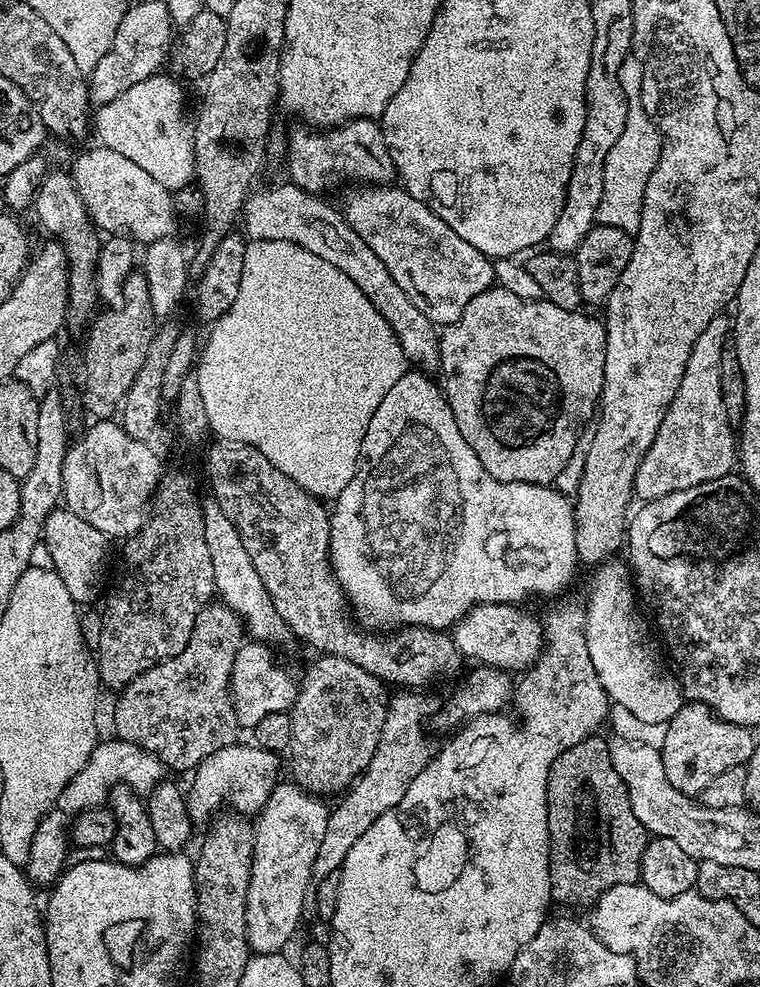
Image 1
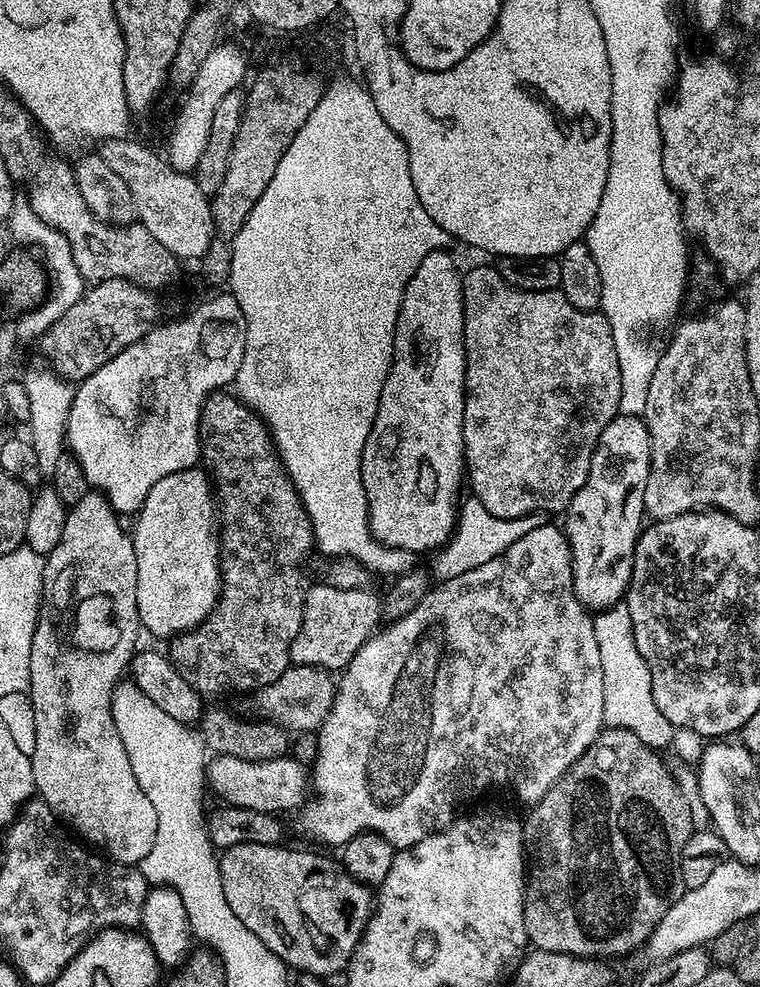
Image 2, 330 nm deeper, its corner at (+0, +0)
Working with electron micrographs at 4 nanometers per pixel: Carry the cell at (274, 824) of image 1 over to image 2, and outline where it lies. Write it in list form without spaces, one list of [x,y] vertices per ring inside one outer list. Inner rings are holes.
[[[543,522],[532,532],[525,534],[505,552],[491,558],[490,561],[480,566],[474,566],[472,570],[466,571],[456,578],[437,583],[435,587],[429,590],[421,602],[410,610],[404,617],[392,622],[388,629],[377,631],[372,637],[363,644],[358,650],[358,654],[354,654],[354,658],[339,673],[338,687],[336,697],[334,698],[334,706],[330,706],[330,714],[326,714],[326,722],[322,722],[322,726],[318,729],[318,754],[315,762],[310,766],[310,784],[314,789],[314,795],[299,809],[300,828],[312,840],[317,840],[320,844],[337,844],[343,846],[350,842],[356,835],[362,835],[364,832],[375,832],[382,838],[390,842],[396,850],[413,848],[418,842],[422,842],[422,838],[426,838],[432,832],[438,832],[441,828],[448,827],[453,820],[457,819],[458,812],[456,807],[464,804],[467,800],[472,800],[475,796],[480,796],[483,792],[488,792],[491,788],[504,788],[509,784],[516,791],[516,796],[525,806],[531,806],[538,803],[546,794],[546,790],[550,790],[550,786],[554,786],[554,782],[558,782],[558,778],[562,778],[562,774],[566,774],[568,767],[579,758],[579,756],[591,746],[598,738],[598,734],[605,727],[604,722],[604,699],[602,698],[602,662],[604,661],[598,655],[598,638],[594,638],[594,622],[592,621],[593,613],[585,608],[584,604],[576,597],[574,590],[574,578],[572,577],[572,555],[570,554],[570,542],[566,538],[563,527]]]

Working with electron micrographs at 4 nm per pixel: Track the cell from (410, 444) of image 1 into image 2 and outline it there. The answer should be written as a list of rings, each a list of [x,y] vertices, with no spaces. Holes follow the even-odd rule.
[[[441,250],[426,254],[414,270],[414,278],[406,286],[402,294],[402,306],[396,323],[394,346],[392,347],[392,365],[388,371],[386,382],[382,386],[382,398],[378,402],[378,414],[374,414],[374,426],[366,438],[366,446],[362,450],[362,486],[366,490],[368,503],[368,525],[373,538],[380,544],[385,544],[398,550],[406,550],[415,554],[440,550],[449,543],[456,530],[458,515],[458,499],[460,480],[465,479],[466,465],[464,462],[464,282],[461,269],[456,269],[456,260],[451,251]]]

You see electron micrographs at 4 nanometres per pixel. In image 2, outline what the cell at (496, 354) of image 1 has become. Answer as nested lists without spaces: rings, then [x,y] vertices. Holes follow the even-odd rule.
[[[488,266],[488,268],[472,268],[469,272],[465,271],[462,279],[464,282],[464,462],[466,465],[467,483],[472,483],[471,495],[482,502],[482,505],[486,506],[486,510],[490,514],[502,519],[522,519],[523,516],[545,514],[544,512],[563,513],[567,509],[568,503],[574,498],[574,494],[578,494],[578,490],[582,490],[582,486],[588,481],[590,462],[592,461],[594,450],[598,446],[598,438],[602,434],[602,430],[620,412],[622,374],[618,370],[618,350],[614,350],[614,334],[610,330],[610,322],[604,317],[603,312],[599,310],[590,312],[578,310],[578,306],[570,303],[564,297],[564,293],[559,290],[555,292],[527,292],[526,290],[518,290],[514,286],[507,284],[502,278],[502,274],[492,266]]]

